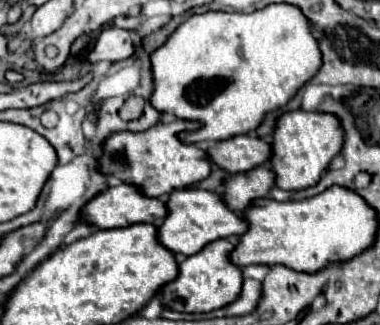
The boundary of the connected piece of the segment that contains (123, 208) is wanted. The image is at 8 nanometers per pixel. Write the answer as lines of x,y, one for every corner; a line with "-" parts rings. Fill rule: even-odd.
121,183
117,187
109,187
105,193
99,193
95,199
91,199
83,207
83,221
97,225
101,229
113,229
113,227
129,227
135,223
153,223
159,225
167,217
167,205
163,199
147,197
139,187
131,183

